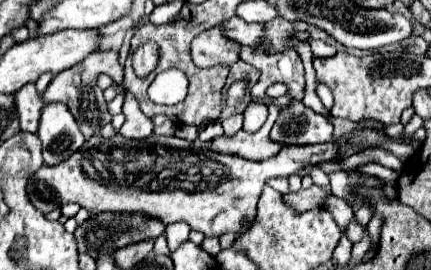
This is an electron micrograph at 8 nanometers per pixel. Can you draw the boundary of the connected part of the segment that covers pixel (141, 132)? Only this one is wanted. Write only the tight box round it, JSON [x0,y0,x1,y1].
[120,92,154,139]

